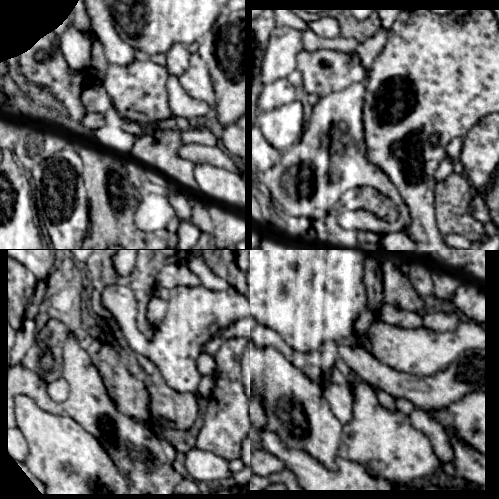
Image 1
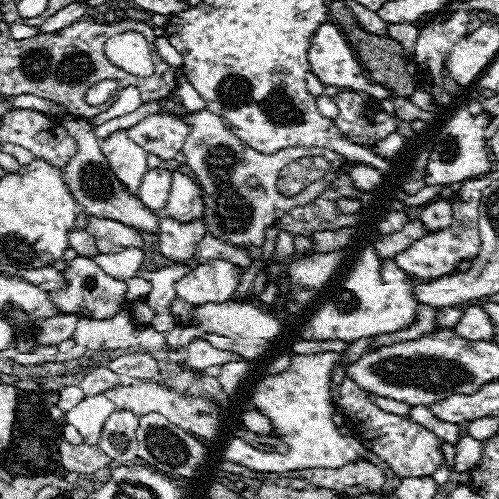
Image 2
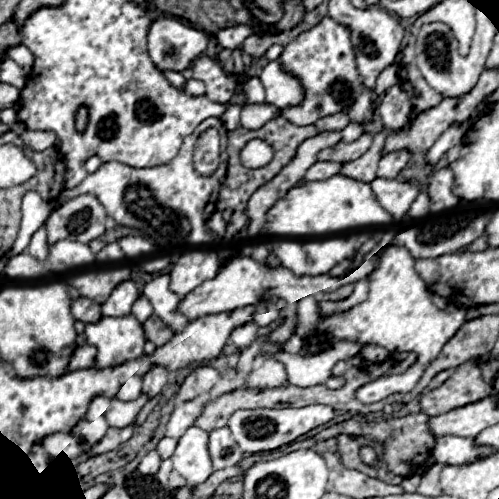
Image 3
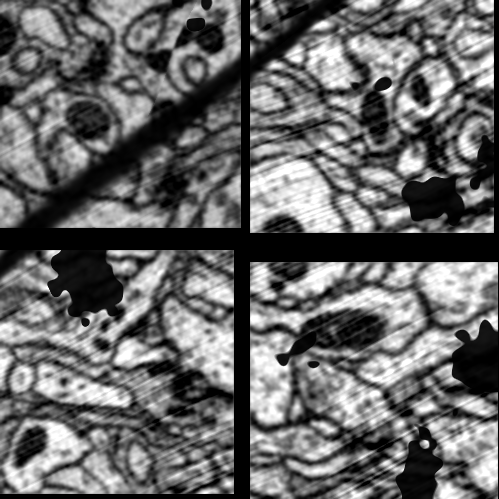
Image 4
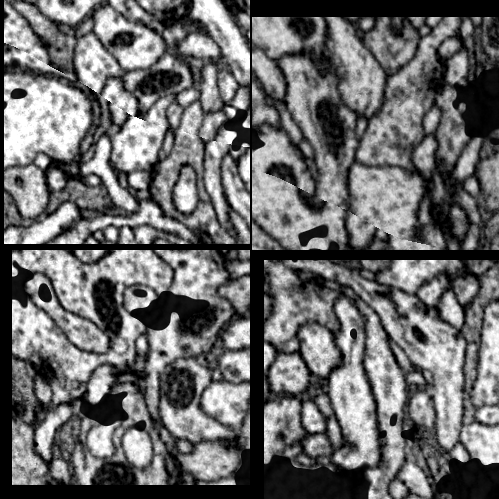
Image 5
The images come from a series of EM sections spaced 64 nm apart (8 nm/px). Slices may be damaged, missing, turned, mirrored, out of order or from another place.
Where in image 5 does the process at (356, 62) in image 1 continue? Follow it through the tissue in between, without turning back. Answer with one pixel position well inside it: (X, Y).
(181, 384)

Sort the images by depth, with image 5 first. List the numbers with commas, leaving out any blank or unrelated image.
5, 4, 3, 2, 1

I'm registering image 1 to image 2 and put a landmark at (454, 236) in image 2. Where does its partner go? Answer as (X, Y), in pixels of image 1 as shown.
(422, 349)

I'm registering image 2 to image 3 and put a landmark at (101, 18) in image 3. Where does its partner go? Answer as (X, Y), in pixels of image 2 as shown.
(287, 2)

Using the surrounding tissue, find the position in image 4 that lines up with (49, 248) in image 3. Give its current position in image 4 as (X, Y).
(52, 121)

